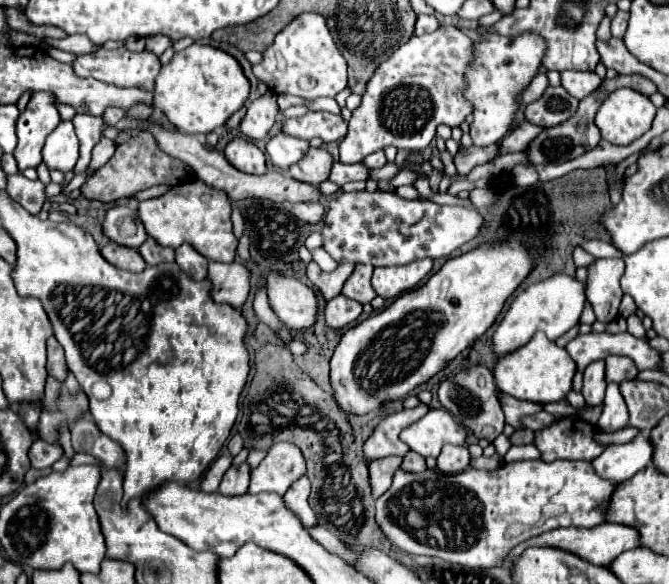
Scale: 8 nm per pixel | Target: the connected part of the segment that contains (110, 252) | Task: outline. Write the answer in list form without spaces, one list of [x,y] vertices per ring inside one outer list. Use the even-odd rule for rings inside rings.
[[[107,243],[103,249],[101,249],[101,255],[115,267],[121,267],[121,269],[129,269],[129,271],[139,271],[139,269],[145,269],[147,263],[143,261],[141,253],[137,249],[131,249],[131,247],[121,247],[117,243]]]

